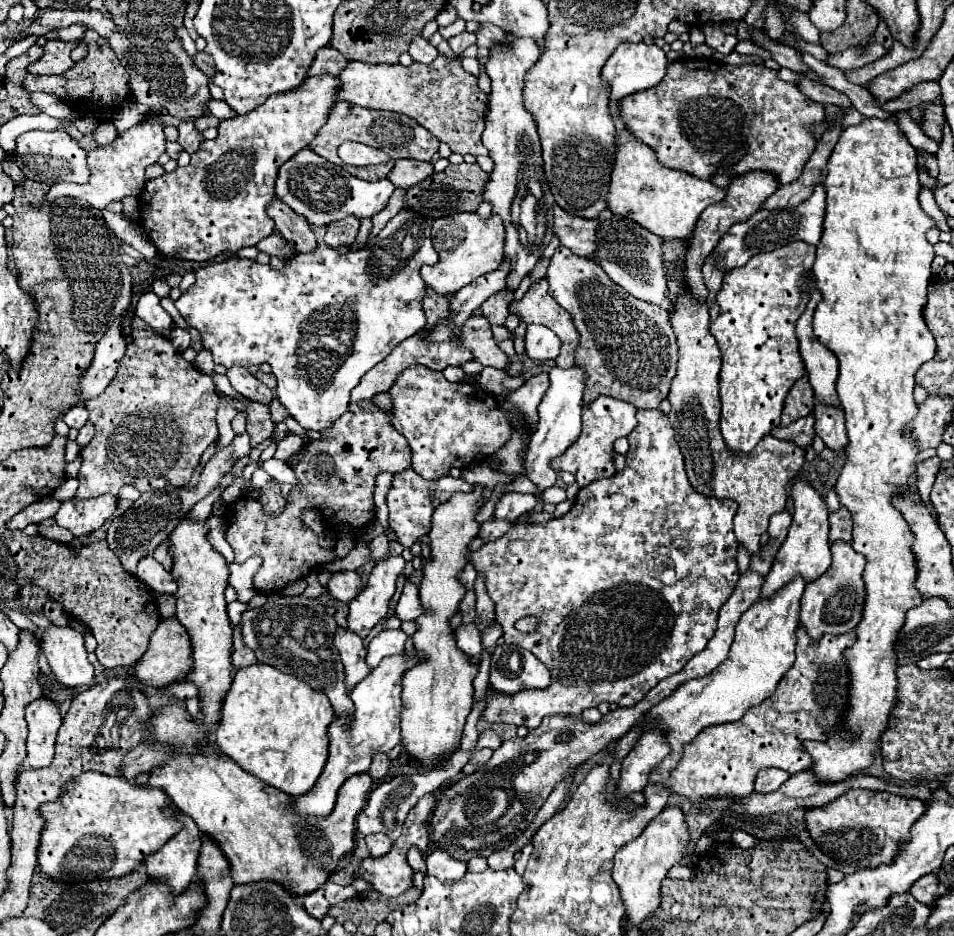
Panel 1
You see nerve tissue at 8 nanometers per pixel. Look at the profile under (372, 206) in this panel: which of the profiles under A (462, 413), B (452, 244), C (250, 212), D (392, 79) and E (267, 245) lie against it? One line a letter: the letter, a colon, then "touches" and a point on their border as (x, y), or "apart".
A: apart
B: apart
C: touches (280, 167)
D: apart
E: apart

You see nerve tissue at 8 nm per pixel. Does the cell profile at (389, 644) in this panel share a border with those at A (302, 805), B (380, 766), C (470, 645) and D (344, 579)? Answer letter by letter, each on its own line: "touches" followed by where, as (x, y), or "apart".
A: touches (387, 656)
B: apart
C: apart
D: apart

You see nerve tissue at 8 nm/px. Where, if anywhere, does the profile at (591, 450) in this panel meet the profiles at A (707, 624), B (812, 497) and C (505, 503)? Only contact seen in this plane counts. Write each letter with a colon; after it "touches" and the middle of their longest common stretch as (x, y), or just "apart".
A: touches (598, 478)
B: apart
C: apart

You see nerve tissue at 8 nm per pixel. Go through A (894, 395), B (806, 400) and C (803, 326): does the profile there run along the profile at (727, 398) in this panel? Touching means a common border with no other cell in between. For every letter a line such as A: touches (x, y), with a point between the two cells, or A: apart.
A: touches (812, 264)
B: touches (785, 397)
C: touches (796, 333)

